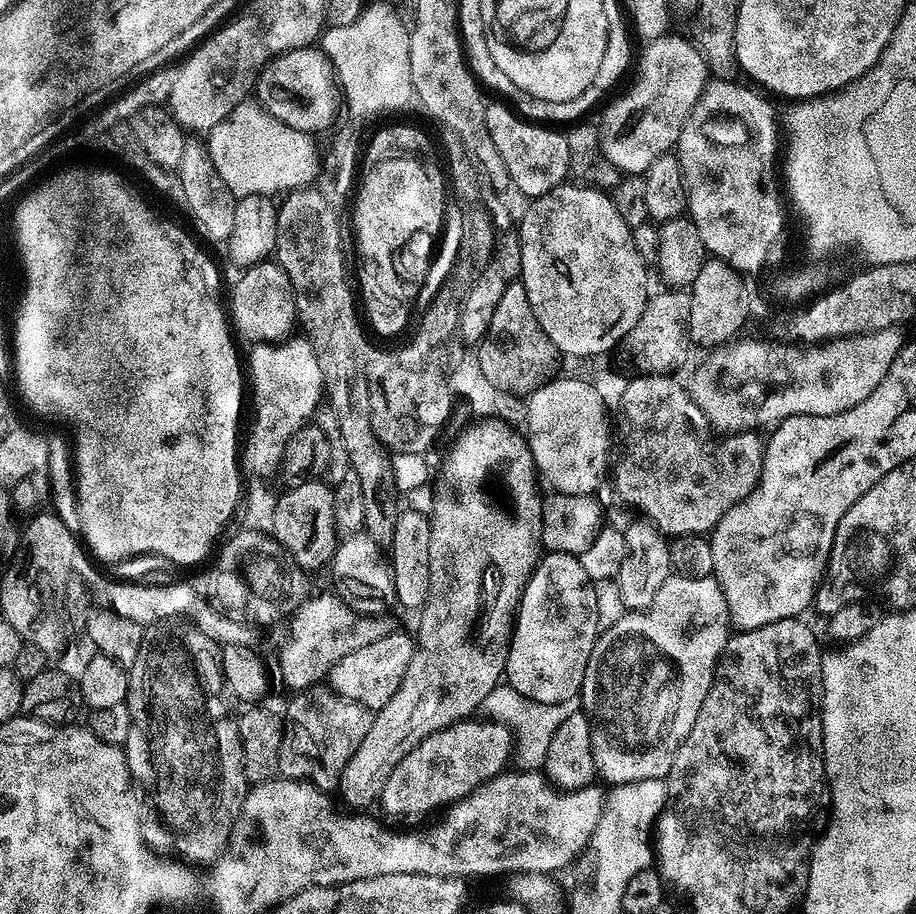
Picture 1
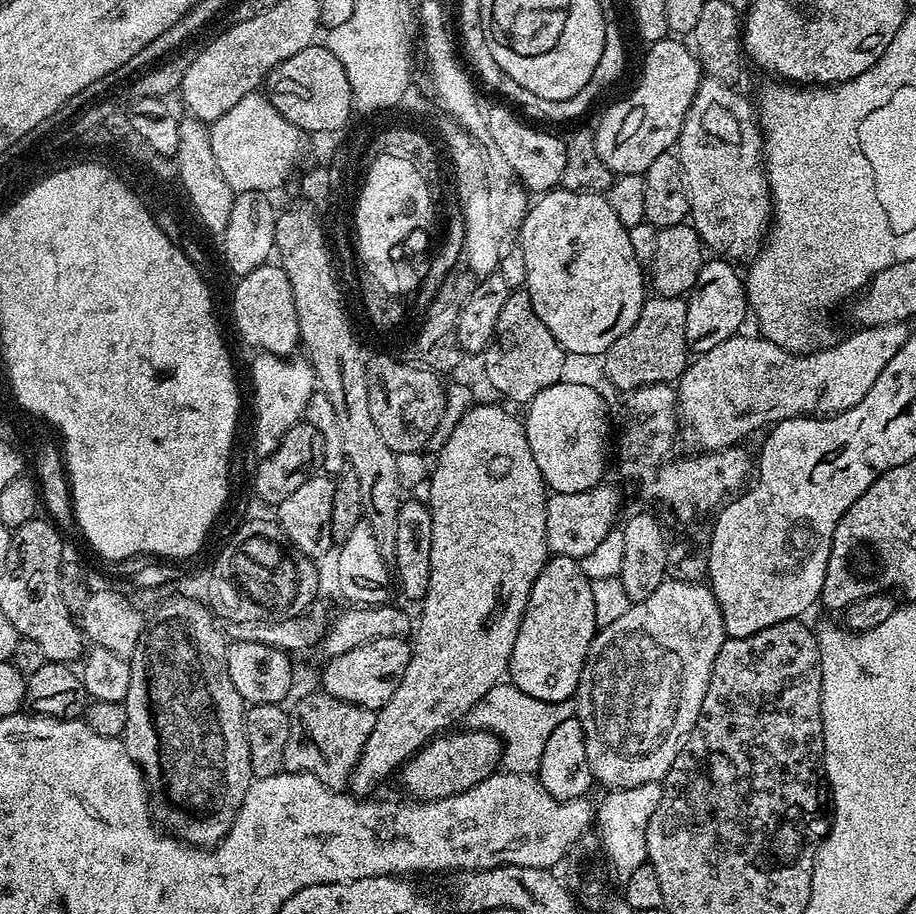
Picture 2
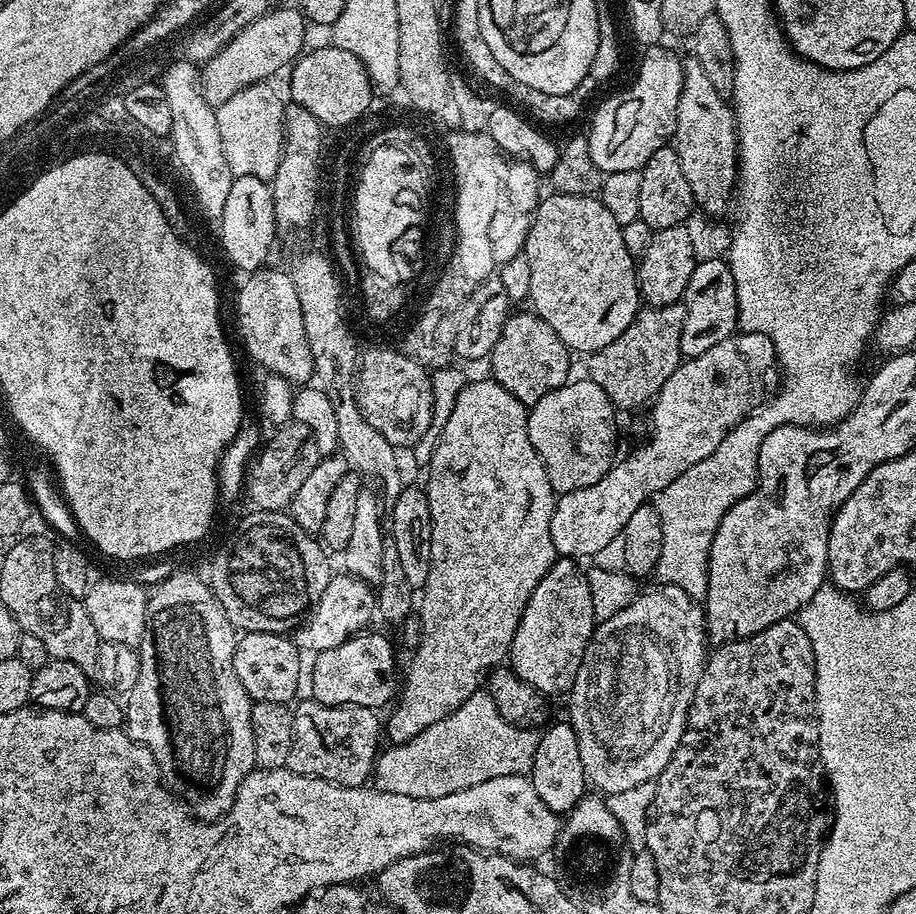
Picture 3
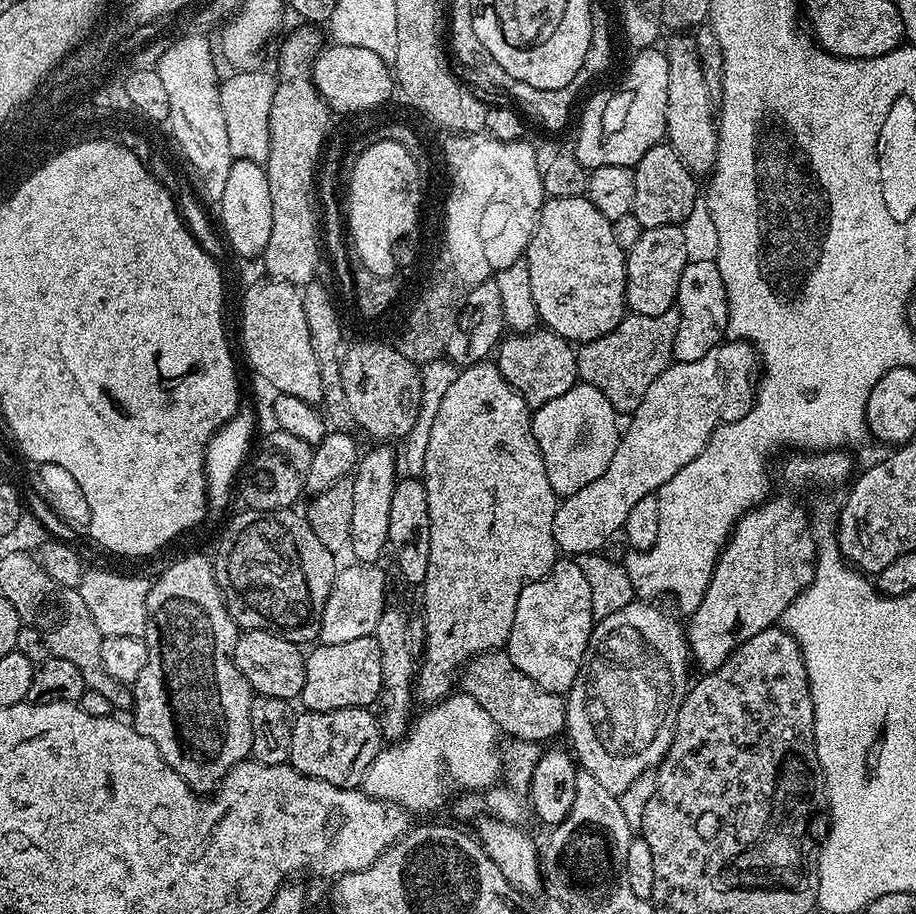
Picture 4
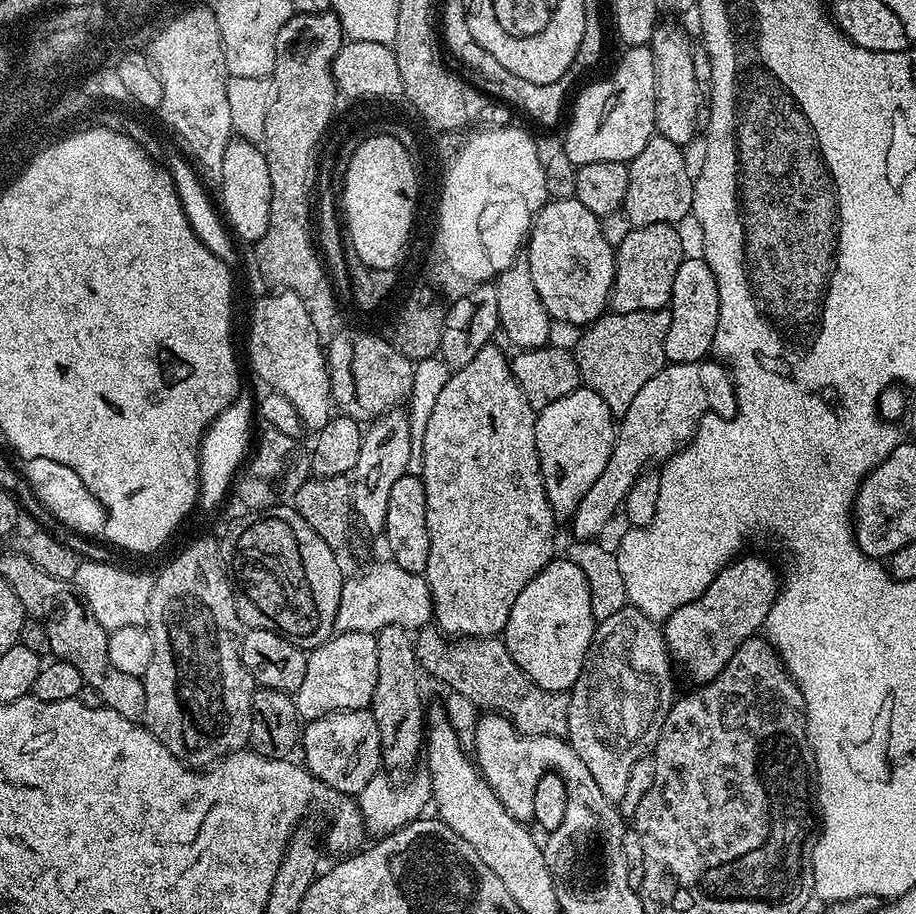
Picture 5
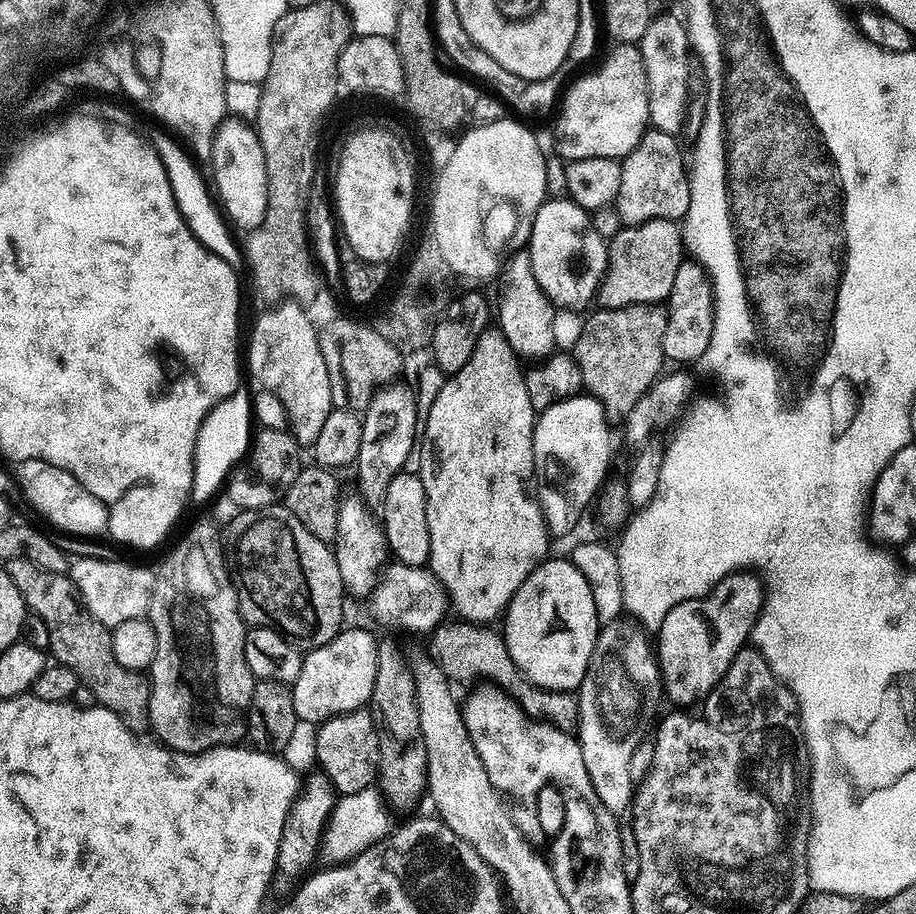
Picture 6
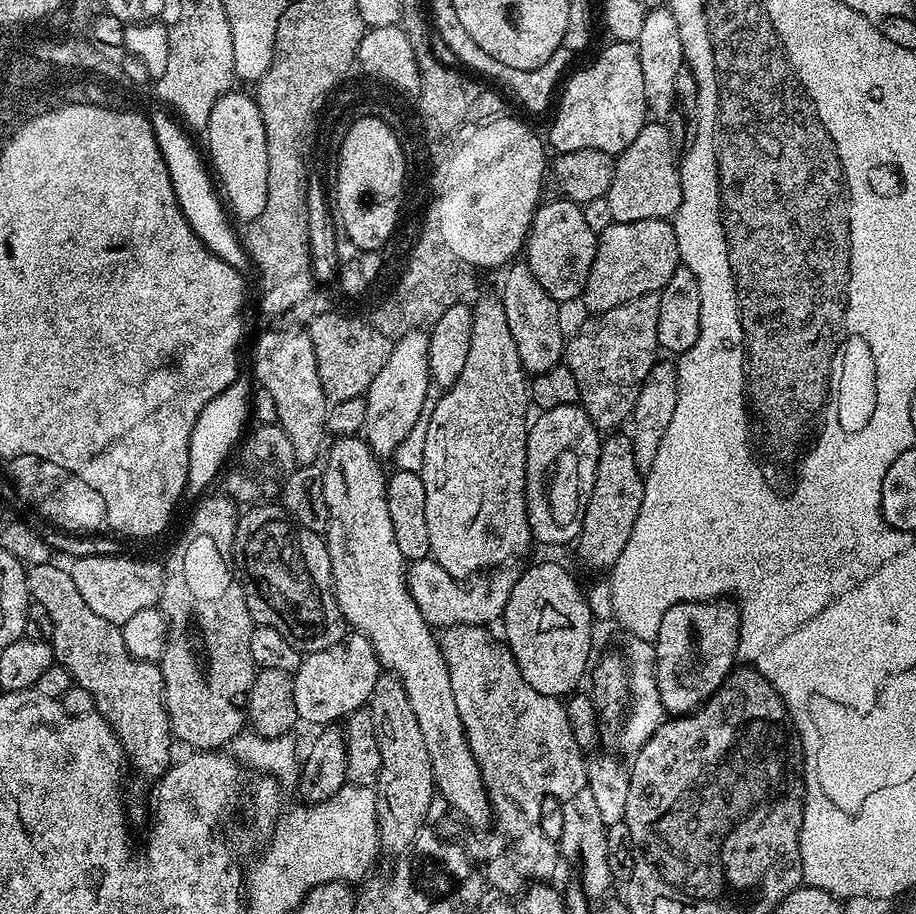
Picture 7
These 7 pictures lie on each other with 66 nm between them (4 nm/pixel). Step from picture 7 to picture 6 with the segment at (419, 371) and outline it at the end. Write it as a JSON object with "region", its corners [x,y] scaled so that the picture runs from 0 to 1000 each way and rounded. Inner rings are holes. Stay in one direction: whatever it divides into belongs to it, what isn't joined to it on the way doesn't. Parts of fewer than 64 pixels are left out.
{"region":[[[427,418],[412,425],[402,445],[395,451],[395,484],[389,498],[386,515],[393,523],[394,532],[410,549],[418,548],[421,532],[426,532],[426,523],[442,515],[445,501],[451,498],[456,486],[454,427],[453,423],[444,425],[443,421],[434,419]]]}

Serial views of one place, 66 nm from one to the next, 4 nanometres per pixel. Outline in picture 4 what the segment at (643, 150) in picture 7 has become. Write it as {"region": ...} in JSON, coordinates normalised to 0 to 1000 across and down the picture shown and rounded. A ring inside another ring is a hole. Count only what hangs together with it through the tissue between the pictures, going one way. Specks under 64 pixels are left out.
{"region":[[[715,158],[692,182],[692,225],[690,233],[697,239],[700,251],[717,249],[728,245],[746,246],[747,240],[760,228],[760,197],[754,184],[740,173],[734,159]]]}

